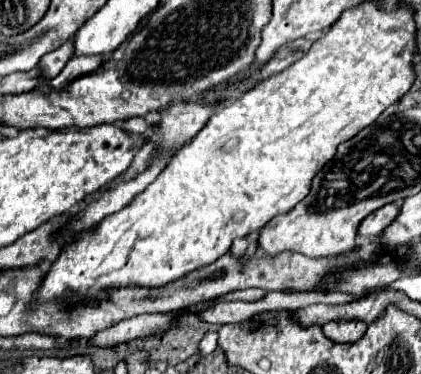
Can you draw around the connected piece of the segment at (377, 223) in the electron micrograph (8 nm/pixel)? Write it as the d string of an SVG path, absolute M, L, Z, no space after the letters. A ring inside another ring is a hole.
M386 204L382 206L380 210L372 212L370 216L366 216L366 220L360 224L360 230L358 234L360 236L380 236L382 230L386 226L390 226L390 222L394 222L394 218L398 216L398 210L400 210L400 204Z

